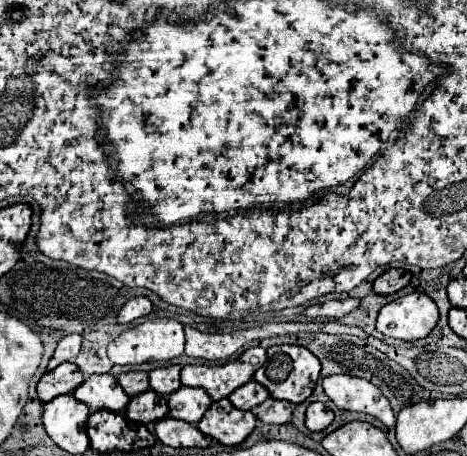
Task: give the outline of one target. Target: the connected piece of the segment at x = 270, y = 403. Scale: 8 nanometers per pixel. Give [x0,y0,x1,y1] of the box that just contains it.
[252,397,292,425]

